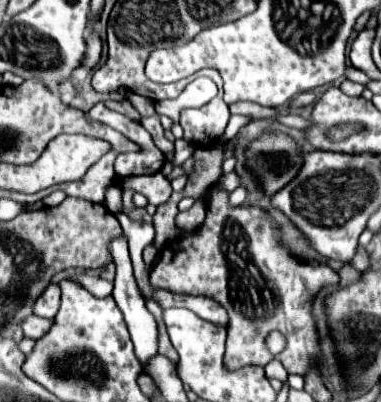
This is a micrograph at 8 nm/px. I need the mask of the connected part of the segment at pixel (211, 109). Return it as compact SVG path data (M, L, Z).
M208 69L205 74L213 79L219 87L219 95L213 97L199 109L183 109L181 111L181 125L185 131L185 139L191 141L193 135L205 135L209 139L217 139L225 133L229 121L229 107L223 101L223 80L216 69Z

